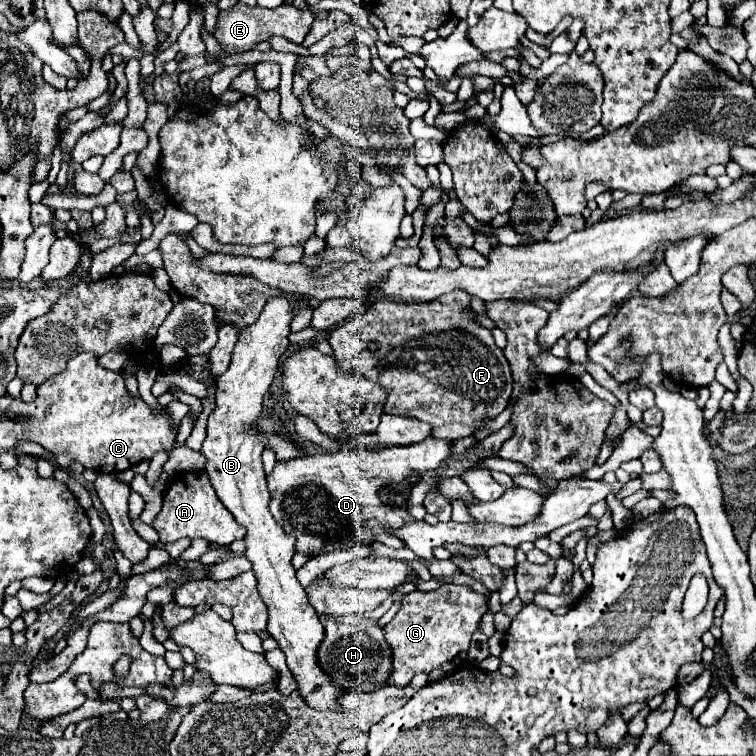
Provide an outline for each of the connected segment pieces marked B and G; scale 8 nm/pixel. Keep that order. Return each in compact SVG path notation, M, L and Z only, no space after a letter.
M293 293L275 295L271 301L267 301L259 319L241 331L229 369L217 377L215 409L209 415L207 437L201 451L207 457L205 471L217 497L231 511L235 521L247 529L245 557L253 563L257 591L269 611L267 631L285 653L287 667L297 681L301 697L309 707L323 711L337 707L341 691L335 689L331 681L327 681L329 677L317 665L315 653L325 637L325 629L319 621L319 615L307 601L305 587L297 581L295 569L291 565L291 557L295 555L295 537L289 537L269 511L269 491L261 461L263 445L257 439L257 419L263 409L263 395L273 381L281 355L289 347L291 319L299 309L315 305L317 303L309 297L295 297Z
M447 583L435 591L413 591L405 595L403 607L387 625L387 641L393 647L393 675L389 683L403 687L415 673L433 671L467 651L471 635L479 629L485 611L487 597L469 585Z

